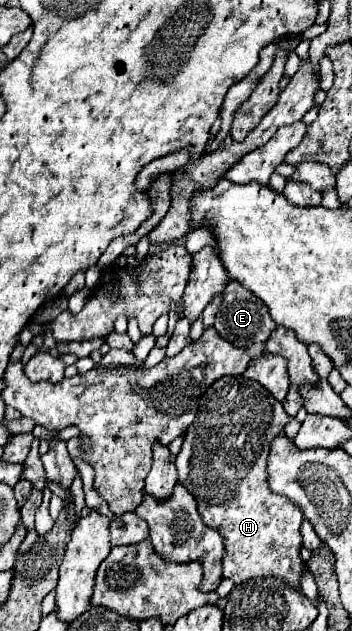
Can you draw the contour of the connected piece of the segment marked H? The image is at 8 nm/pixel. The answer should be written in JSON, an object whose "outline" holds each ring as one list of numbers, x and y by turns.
{"outline":[[225,376,211,384,203,394,199,414,187,428,181,452,175,458,177,482,183,482,183,486,195,496,203,522,217,530,225,542,223,578,231,578,235,584,245,582,247,578,273,576,291,582,291,586,297,586,299,590,301,568,305,566,299,556,299,526,303,522,303,512,295,506,295,502,281,494,273,494,267,486,269,444,283,432,283,426,289,420,291,416,285,412,283,404,277,402,263,386,243,376]]}

